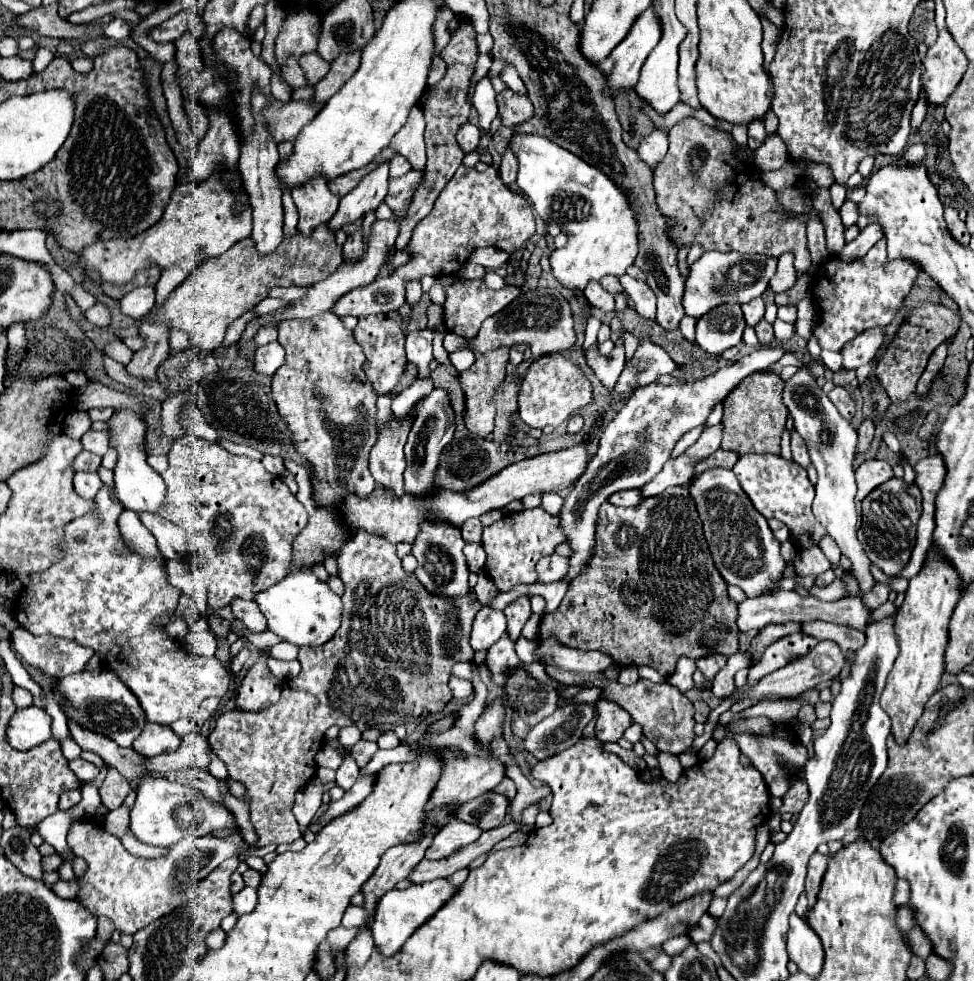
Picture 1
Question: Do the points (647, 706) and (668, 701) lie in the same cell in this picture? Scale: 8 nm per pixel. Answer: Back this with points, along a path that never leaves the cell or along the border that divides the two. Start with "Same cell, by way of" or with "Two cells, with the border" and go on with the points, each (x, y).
Same cell, by way of (657, 700)

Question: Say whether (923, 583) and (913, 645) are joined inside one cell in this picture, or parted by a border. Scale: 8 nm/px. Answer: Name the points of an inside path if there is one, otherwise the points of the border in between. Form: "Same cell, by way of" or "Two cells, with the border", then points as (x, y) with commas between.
Same cell, by way of (924, 614)

